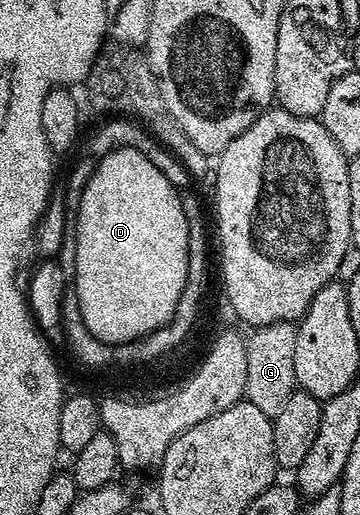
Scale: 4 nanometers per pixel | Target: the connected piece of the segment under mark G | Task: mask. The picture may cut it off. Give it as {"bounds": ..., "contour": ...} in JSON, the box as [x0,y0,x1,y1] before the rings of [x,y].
{"bounds":[245,322,298,419],"contour":[[[276,322],[266,326],[258,326],[252,331],[253,335],[245,338],[247,348],[247,384],[245,398],[259,412],[270,419],[283,409],[283,404],[291,400],[293,391],[298,389],[295,380],[295,340],[297,326],[292,322]]]}

